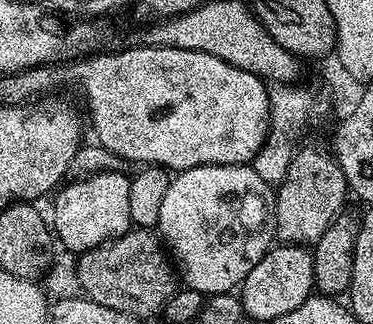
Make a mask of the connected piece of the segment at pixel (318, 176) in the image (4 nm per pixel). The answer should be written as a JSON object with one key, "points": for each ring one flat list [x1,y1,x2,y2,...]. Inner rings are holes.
{"points":[[305,145,294,152,291,167,280,185,275,189,275,233,282,242,290,245,316,246,317,240,327,231,327,227,342,212,345,193,350,187,345,182,343,171,337,158,328,148,316,149,313,145]]}

